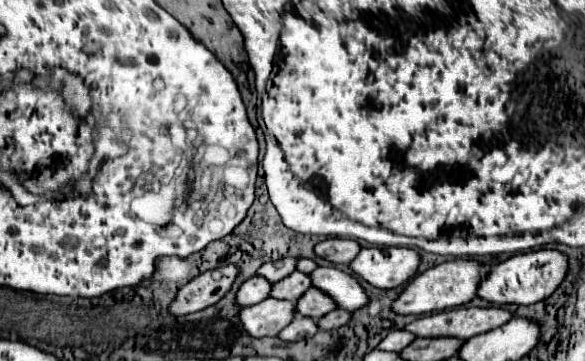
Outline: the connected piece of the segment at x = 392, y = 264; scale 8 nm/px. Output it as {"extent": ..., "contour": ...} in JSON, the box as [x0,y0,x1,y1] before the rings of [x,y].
{"extent":[349,248,419,290],"contour":[[[361,248],[349,264],[351,272],[381,290],[397,288],[409,282],[419,266],[419,254],[413,248]]]}

